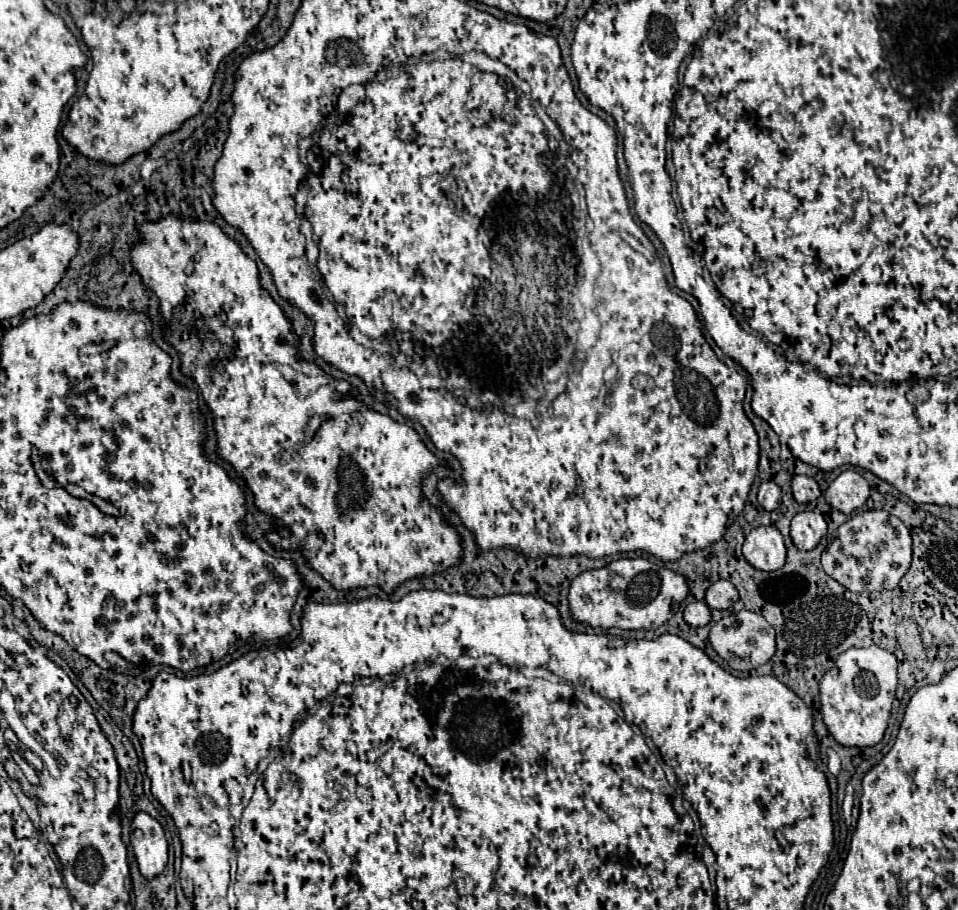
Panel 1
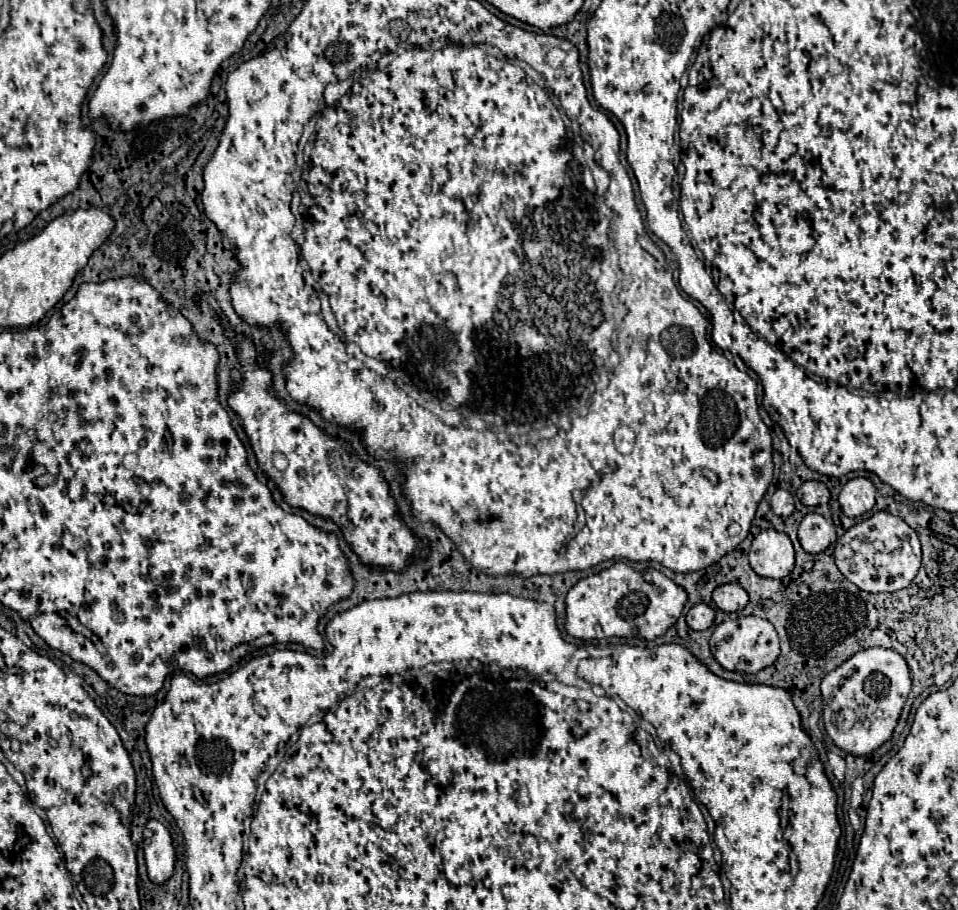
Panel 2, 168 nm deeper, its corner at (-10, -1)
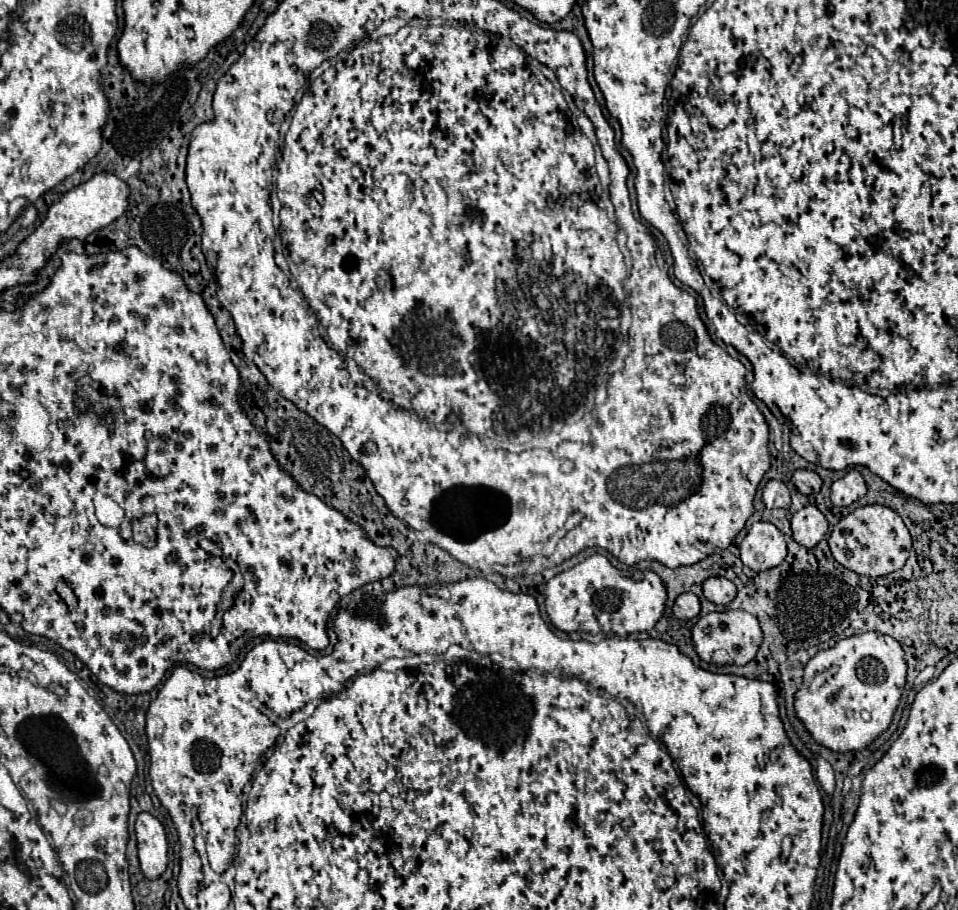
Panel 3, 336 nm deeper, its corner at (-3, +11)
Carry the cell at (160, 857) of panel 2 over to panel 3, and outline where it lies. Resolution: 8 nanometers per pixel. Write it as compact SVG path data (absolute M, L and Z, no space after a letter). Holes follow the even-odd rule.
M148 812L136 818L136 840L142 874L150 880L158 878L168 866L168 840L164 826Z

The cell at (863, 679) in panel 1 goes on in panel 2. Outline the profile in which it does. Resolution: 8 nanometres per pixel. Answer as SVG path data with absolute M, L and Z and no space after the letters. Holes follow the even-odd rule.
M861 650L853 654L847 662L843 662L839 668L829 672L821 682L825 730L841 750L851 752L855 756L871 754L893 736L909 692L909 668L895 650Z

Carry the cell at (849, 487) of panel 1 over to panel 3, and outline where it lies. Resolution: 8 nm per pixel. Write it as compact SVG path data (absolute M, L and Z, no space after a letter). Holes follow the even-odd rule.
M850 470L844 478L832 484L830 500L834 506L850 506L864 494L866 494L866 484L864 484L862 474L858 470Z

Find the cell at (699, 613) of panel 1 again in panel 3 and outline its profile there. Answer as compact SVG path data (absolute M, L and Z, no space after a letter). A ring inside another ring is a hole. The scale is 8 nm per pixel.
M680 594L672 606L672 614L678 618L678 620L692 620L700 614L700 602L698 602L698 596L696 594Z

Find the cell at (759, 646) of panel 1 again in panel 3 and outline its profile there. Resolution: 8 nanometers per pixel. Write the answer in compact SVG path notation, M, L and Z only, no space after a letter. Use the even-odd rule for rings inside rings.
M744 610L710 612L710 614L702 616L694 624L694 628L692 628L692 644L694 644L696 654L704 662L710 662L710 658L712 658L712 654L716 650L726 650L730 654L730 658L732 658L732 664L742 666L742 664L748 664L756 656L756 652L758 652L758 648L762 644L762 630L760 630L758 620L752 614L744 612Z

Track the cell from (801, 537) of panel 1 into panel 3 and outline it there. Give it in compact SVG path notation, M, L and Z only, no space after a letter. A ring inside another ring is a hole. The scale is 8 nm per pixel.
M804 506L792 516L794 540L804 548L814 548L828 532L828 520L816 506Z

